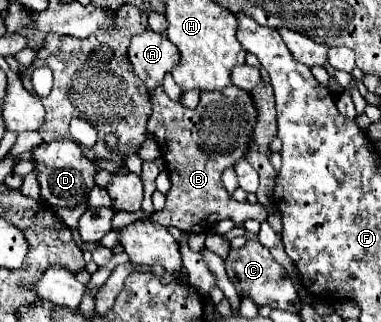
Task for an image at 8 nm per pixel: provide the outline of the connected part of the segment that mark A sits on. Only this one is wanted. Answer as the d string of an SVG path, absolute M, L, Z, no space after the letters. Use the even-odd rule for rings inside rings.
M144 30L142 34L134 36L128 48L128 58L134 66L138 78L148 86L152 92L166 72L178 64L178 48L164 36L152 30Z

